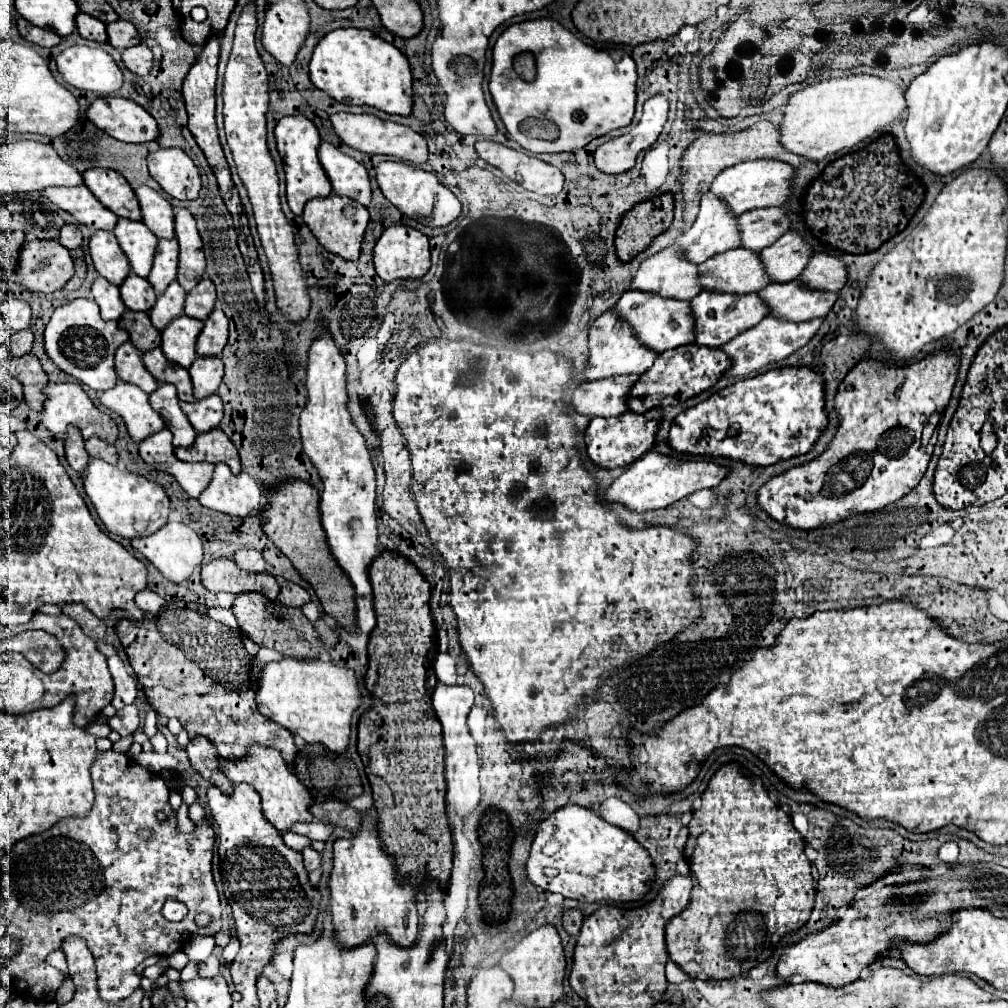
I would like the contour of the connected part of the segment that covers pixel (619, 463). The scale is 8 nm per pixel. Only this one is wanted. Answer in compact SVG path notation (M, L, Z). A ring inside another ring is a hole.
M658 408L648 410L644 414L624 412L622 416L616 416L616 418L592 418L584 432L586 452L598 468L606 468L606 470L626 468L638 456L646 454L654 446L654 434L658 430L660 420L662 420L662 412Z

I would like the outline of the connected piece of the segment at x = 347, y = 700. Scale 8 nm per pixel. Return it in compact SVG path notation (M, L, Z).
M284 656L278 662L268 662L262 666L254 692L258 710L292 734L298 734L304 742L324 744L328 750L338 754L346 750L350 720L354 710L360 706L356 676L350 668L320 658L298 660Z

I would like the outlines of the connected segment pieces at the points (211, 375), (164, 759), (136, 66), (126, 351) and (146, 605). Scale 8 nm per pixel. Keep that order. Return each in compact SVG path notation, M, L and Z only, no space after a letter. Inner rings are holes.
M196 356L188 368L194 382L194 398L206 398L214 394L224 376L224 364L218 356Z
M142 751L134 758L142 768L146 768L154 773L159 773L161 769L168 768L176 770L179 760L169 752L166 754L156 754L154 752Z
M136 44L132 48L122 50L122 60L126 68L136 76L146 76L152 68L152 52L144 44Z
M124 342L116 350L116 374L130 384L136 384L144 392L154 392L158 388L158 380L144 368L142 352L134 348L132 342Z
M142 590L136 594L136 604L140 610L144 612L150 612L150 614L158 614L160 608L166 604L164 598L160 598L156 592L152 590Z

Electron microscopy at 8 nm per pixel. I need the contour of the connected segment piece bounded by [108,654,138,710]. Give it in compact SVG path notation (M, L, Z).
M110 656L108 658L108 668L110 668L110 674L112 674L112 680L114 680L114 698L112 698L112 706L116 710L132 704L136 700L136 682L134 678L126 672L124 668L124 662L120 660L120 656Z

